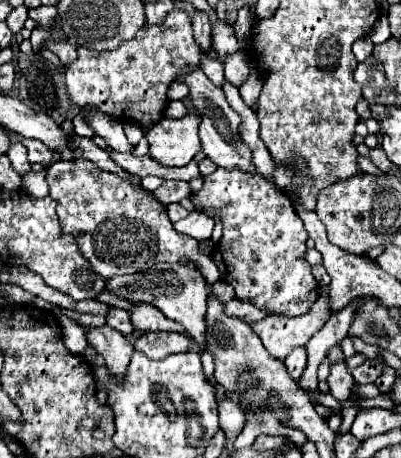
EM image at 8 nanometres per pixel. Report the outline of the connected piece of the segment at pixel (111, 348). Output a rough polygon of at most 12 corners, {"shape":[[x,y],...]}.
{"shape":[[108,325],[86,329],[88,343],[122,381],[132,343]]}

